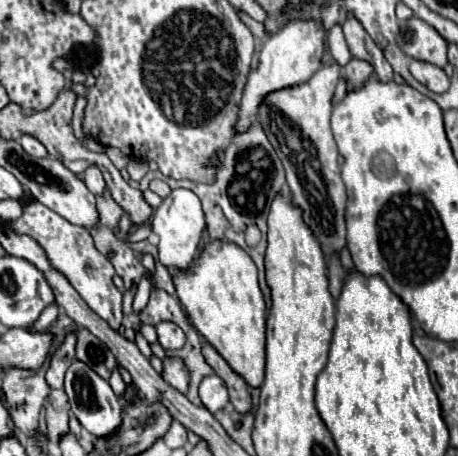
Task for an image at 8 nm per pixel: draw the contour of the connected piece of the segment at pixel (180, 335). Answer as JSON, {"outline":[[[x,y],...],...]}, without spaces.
{"outline":[[[160,321],[156,325],[156,331],[158,331],[158,343],[164,349],[180,349],[186,343],[184,331],[172,321]]]}

